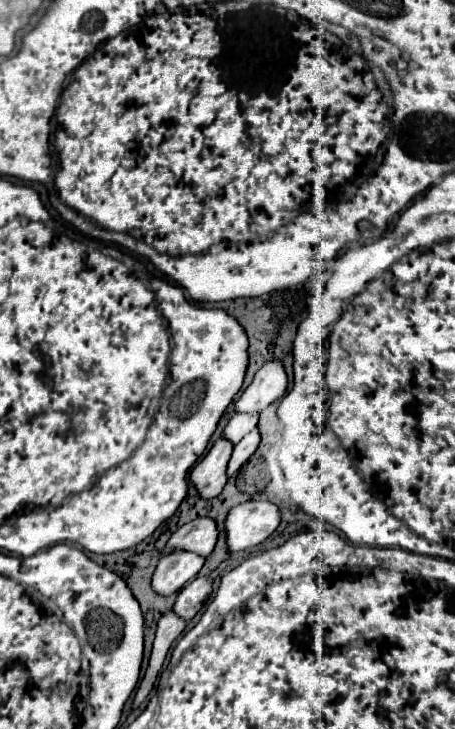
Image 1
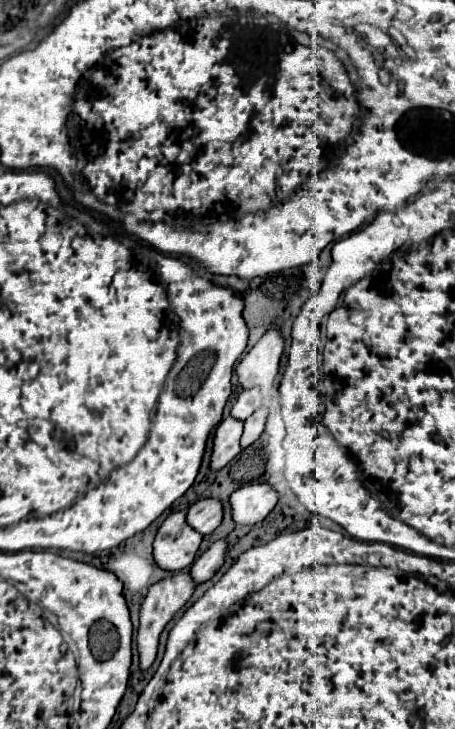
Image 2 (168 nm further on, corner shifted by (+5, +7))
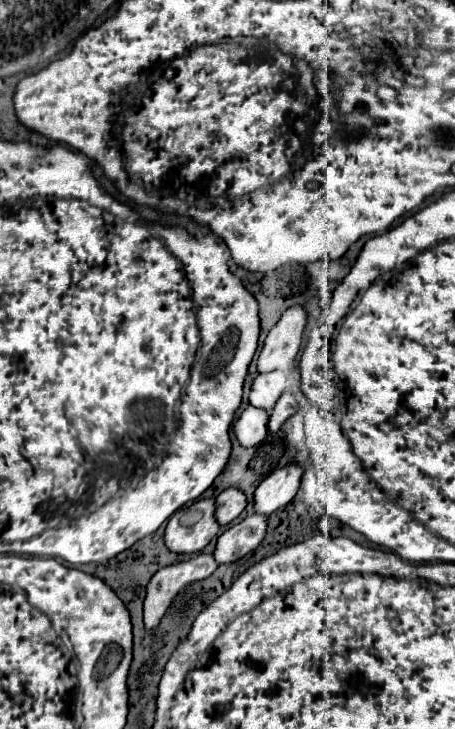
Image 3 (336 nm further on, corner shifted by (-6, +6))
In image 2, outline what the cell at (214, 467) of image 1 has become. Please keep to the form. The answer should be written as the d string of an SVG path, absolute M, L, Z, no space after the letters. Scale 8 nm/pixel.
M224 419L216 427L216 437L214 437L214 451L212 451L212 471L222 469L226 463L230 463L238 453L240 453L240 435L244 431L244 421L240 419Z

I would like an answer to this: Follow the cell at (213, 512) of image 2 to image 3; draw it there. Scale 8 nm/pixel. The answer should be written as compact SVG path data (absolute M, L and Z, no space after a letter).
M227 488L215 498L215 520L219 526L231 524L247 506L245 494L237 488Z

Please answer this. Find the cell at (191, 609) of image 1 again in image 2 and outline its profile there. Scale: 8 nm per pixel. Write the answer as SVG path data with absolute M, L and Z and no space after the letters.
M220 539L216 543L212 543L192 565L190 573L192 577L196 579L196 583L204 583L208 581L224 563L224 557L226 557L226 551L228 551L228 539Z

